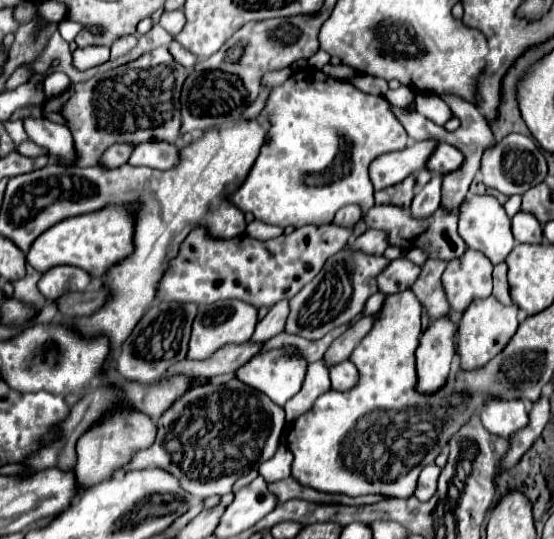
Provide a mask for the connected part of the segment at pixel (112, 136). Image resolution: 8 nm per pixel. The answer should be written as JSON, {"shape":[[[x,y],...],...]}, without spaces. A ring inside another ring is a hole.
{"shape":[[[156,48],[112,72],[96,74],[84,84],[72,84],[70,90],[44,104],[44,114],[70,128],[78,152],[76,166],[98,166],[100,154],[116,142],[180,140],[180,90],[184,78],[188,78],[188,70],[168,54],[168,48]]]}

